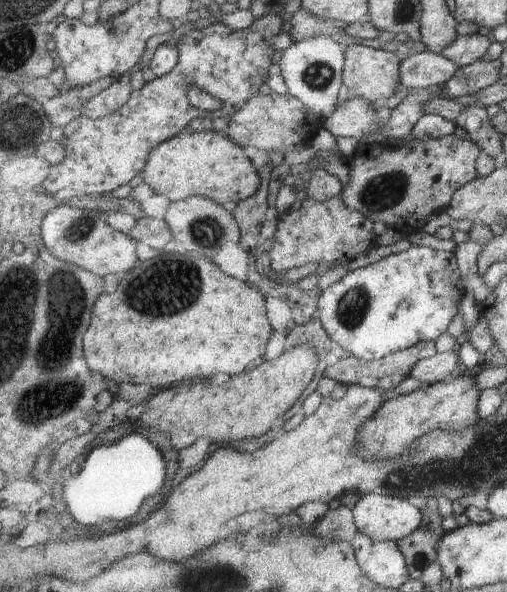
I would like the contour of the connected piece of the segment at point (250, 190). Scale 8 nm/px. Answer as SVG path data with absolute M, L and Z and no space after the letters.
M205 129L201 132L182 132L151 151L142 173L143 183L146 183L154 193L167 197L170 202L185 200L192 196L204 196L222 205L228 201L241 202L252 197L261 186L261 177L251 161L251 153L252 151L241 148L234 140L220 132Z

